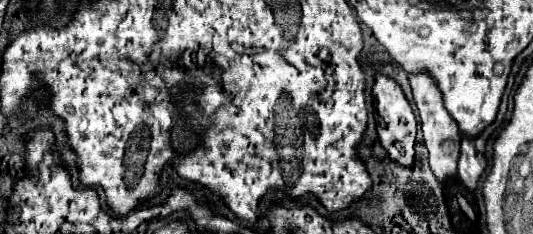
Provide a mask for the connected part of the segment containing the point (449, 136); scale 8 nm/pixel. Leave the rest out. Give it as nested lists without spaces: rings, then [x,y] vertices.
[[[410,73],[408,79],[412,85],[414,103],[420,113],[424,143],[430,153],[428,161],[430,161],[430,167],[432,167],[438,183],[442,185],[446,179],[456,175],[456,163],[458,163],[458,155],[460,155],[460,149],[458,149],[460,147],[460,131],[458,131],[456,121],[452,121],[452,117],[448,117],[448,111],[444,109],[444,97],[442,97],[436,81],[432,81],[432,77],[428,77],[428,73]]]

